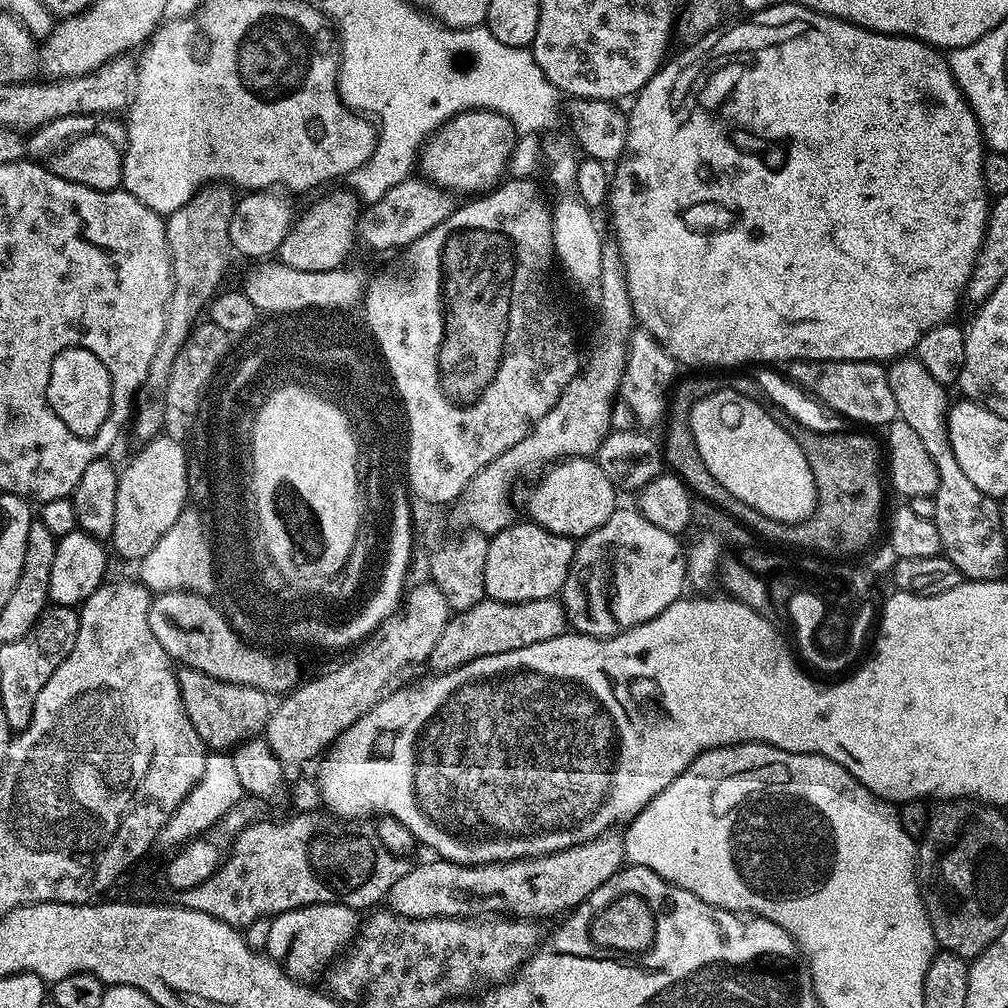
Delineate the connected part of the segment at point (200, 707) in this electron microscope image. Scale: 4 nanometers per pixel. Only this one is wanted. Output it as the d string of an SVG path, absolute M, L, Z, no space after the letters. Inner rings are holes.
M185 667L177 671L177 680L191 725L198 731L204 744L213 751L224 752L243 740L253 739L261 735L268 724L272 704L268 702L269 695L256 687L222 682L202 674L201 671Z

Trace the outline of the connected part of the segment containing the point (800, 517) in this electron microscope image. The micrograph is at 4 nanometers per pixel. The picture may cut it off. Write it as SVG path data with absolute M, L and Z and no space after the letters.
M731 386L720 388L714 394L699 400L692 407L690 426L694 434L694 442L698 446L698 454L702 454L702 462L710 474L738 502L746 502L758 514L766 514L766 518L774 518L783 524L801 524L807 516L811 516L818 507L818 478L810 470L810 462L802 448L790 433L772 419L769 409L759 404L759 399L752 399L735 392Z

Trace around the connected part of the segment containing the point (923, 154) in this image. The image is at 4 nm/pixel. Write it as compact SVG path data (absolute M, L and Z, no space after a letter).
M777 2L770 9L771 15L781 16L781 24L736 24L728 28L709 48L688 48L681 56L673 55L646 82L646 86L636 93L631 101L632 108L628 112L628 137L624 154L620 157L612 172L612 189L608 191L606 212L614 220L612 228L618 236L615 244L625 260L627 282L630 286L630 302L639 325L645 329L681 365L693 364L696 370L724 370L720 368L736 368L739 364L753 366L776 366L779 360L875 360L891 362L901 356L915 353L918 342L928 330L934 326L949 323L962 303L965 288L971 271L974 270L980 247L984 241L984 231L988 225L990 197L984 179L982 166L986 155L986 145L976 115L972 113L968 100L960 93L952 71L948 69L948 61L943 51L937 50L923 40L914 40L911 36L888 36L885 32L871 32L869 28L859 28L845 20L803 8L800 3L784 4Z

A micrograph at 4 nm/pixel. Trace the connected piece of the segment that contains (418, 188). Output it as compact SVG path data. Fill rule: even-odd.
M423 178L403 180L402 182L398 182L398 186L390 186L390 190L386 190L386 194L382 194L382 198L378 198L376 204L367 205L361 211L360 223L358 225L359 243L361 245L364 243L368 248L377 248L380 252L386 251L387 248L403 250L409 244L413 244L418 238L422 238L422 234L434 230L434 226L446 222L446 218L450 218L450 214L457 207L457 197L449 192L447 188L440 188L437 184L432 183L432 181Z

